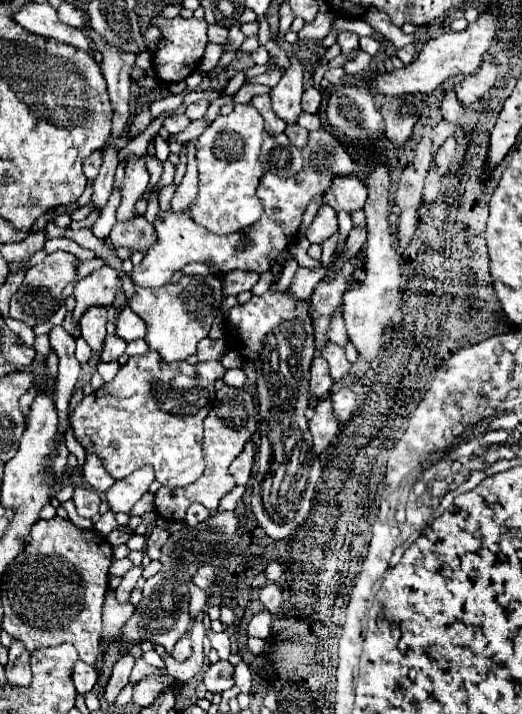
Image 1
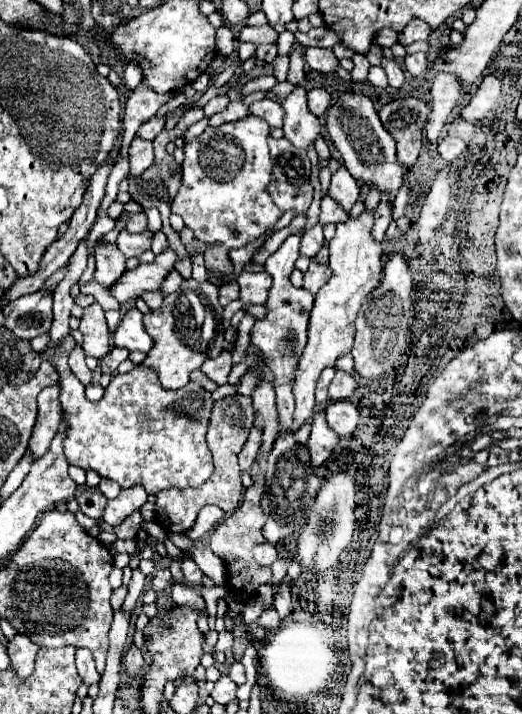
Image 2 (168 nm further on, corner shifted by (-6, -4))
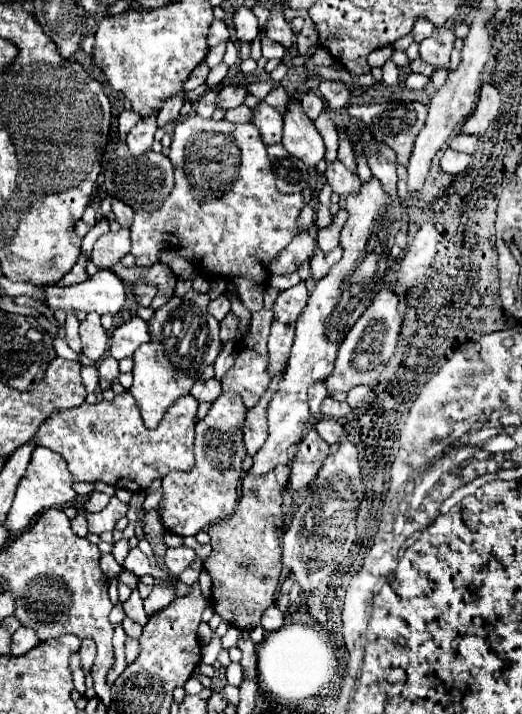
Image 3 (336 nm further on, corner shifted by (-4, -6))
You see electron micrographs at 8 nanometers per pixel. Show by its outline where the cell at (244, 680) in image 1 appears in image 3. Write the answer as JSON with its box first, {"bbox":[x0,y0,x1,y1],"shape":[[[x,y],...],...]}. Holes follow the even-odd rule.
{"bbox":[226,663,242,687],"shape":[[[230,663],[230,665],[226,667],[226,679],[228,679],[230,685],[238,687],[238,685],[242,683],[242,667],[240,667],[238,663]]]}

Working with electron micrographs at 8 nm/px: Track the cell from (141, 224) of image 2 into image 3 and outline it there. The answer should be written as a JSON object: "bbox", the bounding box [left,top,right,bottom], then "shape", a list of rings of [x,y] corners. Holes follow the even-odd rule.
{"bbox":[112,199,134,229],"shape":[[[114,199],[114,201],[112,201],[112,211],[114,211],[114,215],[116,215],[116,221],[118,221],[122,227],[128,227],[128,229],[130,229],[130,225],[132,225],[132,215],[134,215],[132,207],[128,207],[126,203],[120,203],[118,199]]]}

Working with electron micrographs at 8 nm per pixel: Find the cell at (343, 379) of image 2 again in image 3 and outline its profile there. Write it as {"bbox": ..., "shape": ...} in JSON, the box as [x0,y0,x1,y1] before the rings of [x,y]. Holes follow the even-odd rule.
{"bbox":[320,397,352,419],"shape":[[[326,397],[324,401],[322,401],[322,407],[320,407],[320,411],[322,411],[322,415],[324,417],[332,417],[332,419],[344,419],[352,409],[350,409],[350,405],[346,403],[346,401],[336,401],[334,397]]]}

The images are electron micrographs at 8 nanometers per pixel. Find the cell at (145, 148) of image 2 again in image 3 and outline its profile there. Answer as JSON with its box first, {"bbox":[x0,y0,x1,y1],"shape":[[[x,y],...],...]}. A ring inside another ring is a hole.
{"bbox":[126,111,156,155],"shape":[[[156,111],[148,117],[142,117],[132,131],[126,137],[126,145],[132,151],[132,155],[144,155],[146,151],[150,151],[152,143],[154,143],[154,133],[156,133]]]}

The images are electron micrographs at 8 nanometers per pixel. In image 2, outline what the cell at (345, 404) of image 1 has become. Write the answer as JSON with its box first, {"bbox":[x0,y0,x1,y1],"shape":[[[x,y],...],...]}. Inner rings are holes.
{"bbox":[326,401,358,437],"shape":[[[334,401],[326,409],[326,421],[328,425],[338,433],[338,437],[352,435],[352,431],[358,427],[358,407],[350,401]]]}

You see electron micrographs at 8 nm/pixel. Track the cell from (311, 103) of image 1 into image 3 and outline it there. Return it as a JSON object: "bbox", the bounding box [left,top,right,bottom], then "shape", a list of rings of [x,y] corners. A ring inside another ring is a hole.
{"bbox":[300,91,324,121],"shape":[[[312,91],[304,93],[302,99],[300,99],[300,103],[302,103],[302,107],[304,107],[304,113],[306,113],[312,121],[314,121],[314,119],[322,113],[322,109],[324,109],[324,101],[322,101],[316,93],[312,93]]]}

